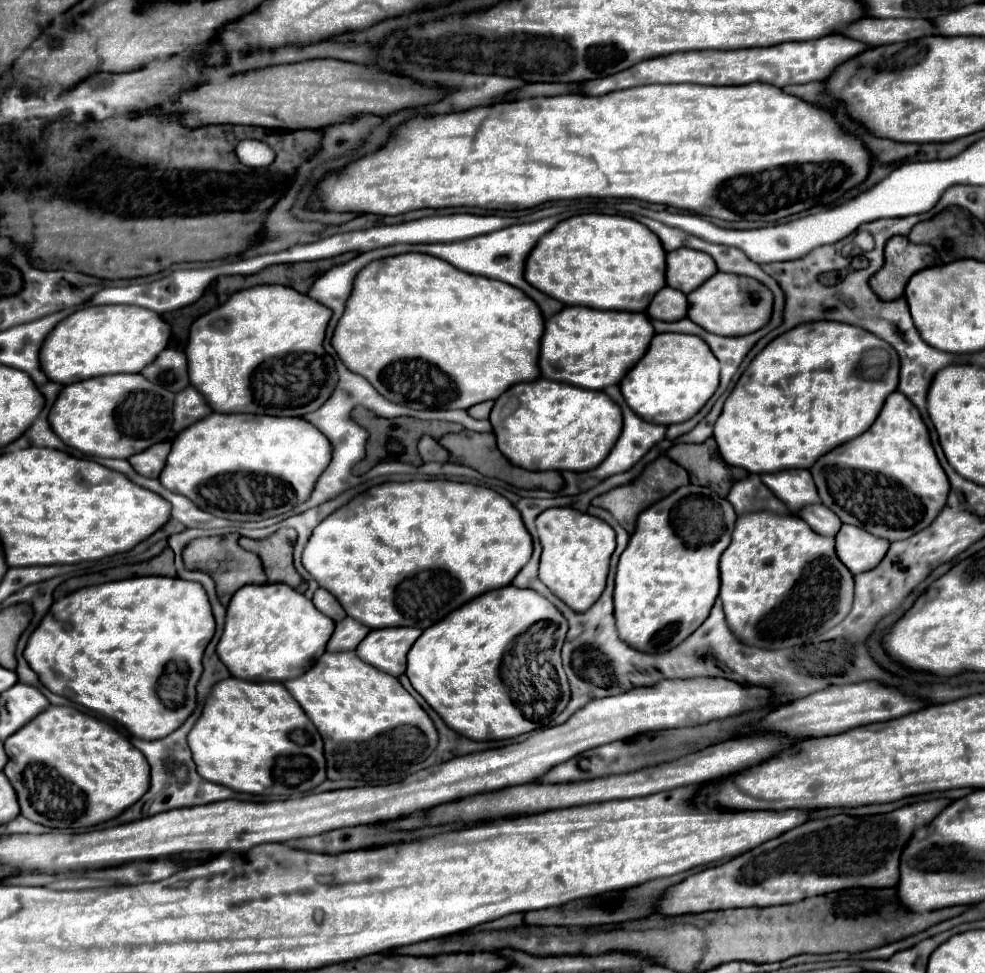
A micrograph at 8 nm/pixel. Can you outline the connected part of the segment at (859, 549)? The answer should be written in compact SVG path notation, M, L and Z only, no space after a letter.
M842 525L836 533L836 553L852 573L864 573L876 567L884 559L888 545L886 539L868 535L862 527Z

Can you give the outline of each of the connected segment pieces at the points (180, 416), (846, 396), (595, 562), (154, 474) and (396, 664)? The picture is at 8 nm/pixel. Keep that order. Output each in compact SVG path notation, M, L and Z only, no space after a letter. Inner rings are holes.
M188 385L184 391L178 391L174 397L174 421L172 421L172 431L182 431L190 427L192 423L204 419L210 415L212 409L206 405L204 397Z
M816 321L816 323L802 323L796 329L790 329L782 335L778 335L776 339L772 339L768 343L768 347L764 351L760 351L756 355L756 359L750 363L750 367L742 373L742 377L738 379L736 387L732 389L732 393L728 395L728 399L724 401L724 409L722 415L716 421L714 427L714 439L718 443L718 451L724 457L724 461L728 465L734 467L742 467L750 473L774 473L774 471L782 471L782 469L810 469L824 453L832 451L834 447L858 437L860 433L868 431L870 425L874 423L874 419L878 417L886 397L896 391L898 385L898 355L896 351L884 343L882 339L878 339L876 335L864 331L862 327L854 327L848 323L838 323L838 321Z
M552 507L536 517L536 529L542 545L538 577L574 611L586 611L598 601L606 587L610 557L616 549L614 529L588 513L574 507Z
M156 443L152 447L148 447L148 451L142 451L140 455L132 455L132 459L128 459L128 463L132 463L134 471L150 477L150 479L158 479L160 471L166 465L166 457L170 453L170 443Z
M416 627L372 629L370 635L364 637L364 643L356 647L356 655L364 663L398 677L406 671L406 653L420 633Z

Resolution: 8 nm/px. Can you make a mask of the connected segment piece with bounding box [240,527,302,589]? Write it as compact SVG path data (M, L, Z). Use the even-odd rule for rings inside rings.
M282 527L266 539L248 539L240 537L240 545L246 551L254 551L264 565L268 575L268 583L286 583L290 587L298 587L302 577L296 573L292 565L292 547L296 541L296 531Z

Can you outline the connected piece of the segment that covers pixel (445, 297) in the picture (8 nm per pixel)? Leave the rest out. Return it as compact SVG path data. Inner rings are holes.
M402 253L402 255L394 255L394 257L376 259L368 267L364 267L360 271L360 275L356 275L356 283L352 285L352 295L348 297L348 307L346 307L344 315L340 317L340 323L336 325L330 343L336 349L342 363L350 371L364 375L372 383L372 387L376 387L376 391L380 391L380 395L384 395L384 399L390 399L392 403L398 403L398 405L404 405L410 409L470 409L476 403L482 403L488 399L498 399L508 387L512 387L516 383L524 383L524 381L532 381L532 379L540 377L538 351L540 351L542 333L544 333L544 317L542 317L538 305L532 303L532 299L528 299L528 295L524 295L520 289L516 289L508 283L496 281L496 279L460 271L432 255Z

